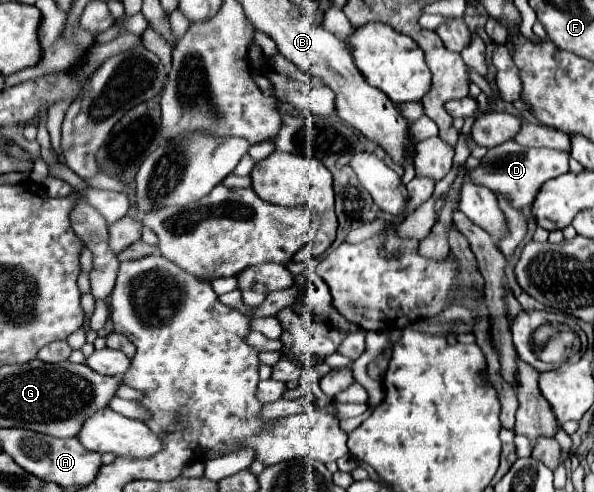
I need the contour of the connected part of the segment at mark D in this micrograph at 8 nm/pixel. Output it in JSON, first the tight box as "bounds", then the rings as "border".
{"bounds":[471,141,569,209],"border":[[[507,141],[495,149],[489,149],[487,155],[481,159],[481,167],[471,173],[475,181],[487,185],[493,193],[507,193],[511,203],[519,209],[531,205],[541,189],[541,185],[553,177],[559,177],[569,171],[569,153],[559,149],[523,149],[515,145],[515,141]]]}

